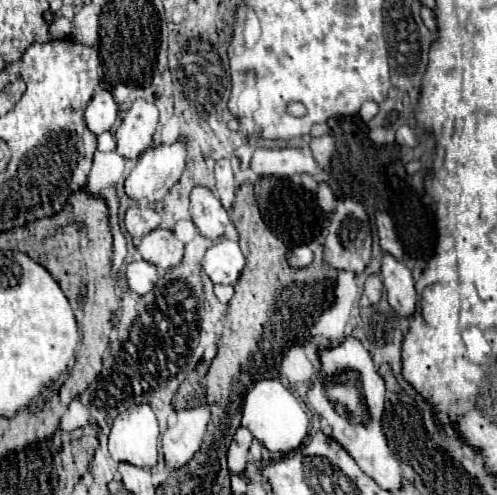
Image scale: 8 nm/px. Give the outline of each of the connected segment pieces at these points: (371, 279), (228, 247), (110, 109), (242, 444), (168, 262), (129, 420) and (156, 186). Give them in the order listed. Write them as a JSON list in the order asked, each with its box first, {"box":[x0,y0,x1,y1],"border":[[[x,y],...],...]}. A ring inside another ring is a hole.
[{"box":[360,276,382,306],"border":[[[368,276],[366,278],[366,284],[364,284],[364,292],[362,292],[362,298],[360,298],[360,306],[370,306],[370,304],[376,304],[382,296],[382,278],[380,276]]]},{"box":[204,238,246,284],"border":[[[220,238],[206,250],[204,272],[214,284],[234,284],[244,268],[246,260],[240,252],[238,242]]]},{"box":[84,88,118,136],"border":[[[100,88],[94,94],[94,98],[90,98],[84,110],[84,122],[96,136],[110,130],[112,124],[116,122],[116,116],[118,116],[118,104],[112,92],[106,88]]]},{"box":[228,426,252,474],"border":[[[240,426],[236,430],[232,442],[230,442],[230,448],[228,448],[228,468],[230,468],[230,472],[236,472],[236,474],[244,472],[246,460],[248,460],[250,442],[252,442],[250,430],[246,430],[244,426]]]},{"box":[136,228,184,270],"border":[[[156,228],[150,234],[146,234],[136,246],[136,250],[142,256],[142,260],[150,262],[158,270],[174,268],[184,254],[182,242],[176,240],[170,230],[162,230],[162,228]]]},{"box":[108,404,158,468],"border":[[[148,404],[120,412],[108,440],[116,462],[130,462],[142,468],[152,468],[158,462],[158,420]]]},{"box":[124,140,186,206],"border":[[[176,140],[172,146],[166,146],[166,144],[154,146],[154,150],[146,150],[138,158],[138,164],[130,172],[130,176],[124,180],[124,192],[138,206],[146,206],[146,204],[158,202],[178,182],[178,178],[182,176],[184,166],[186,166],[186,140]]]}]

